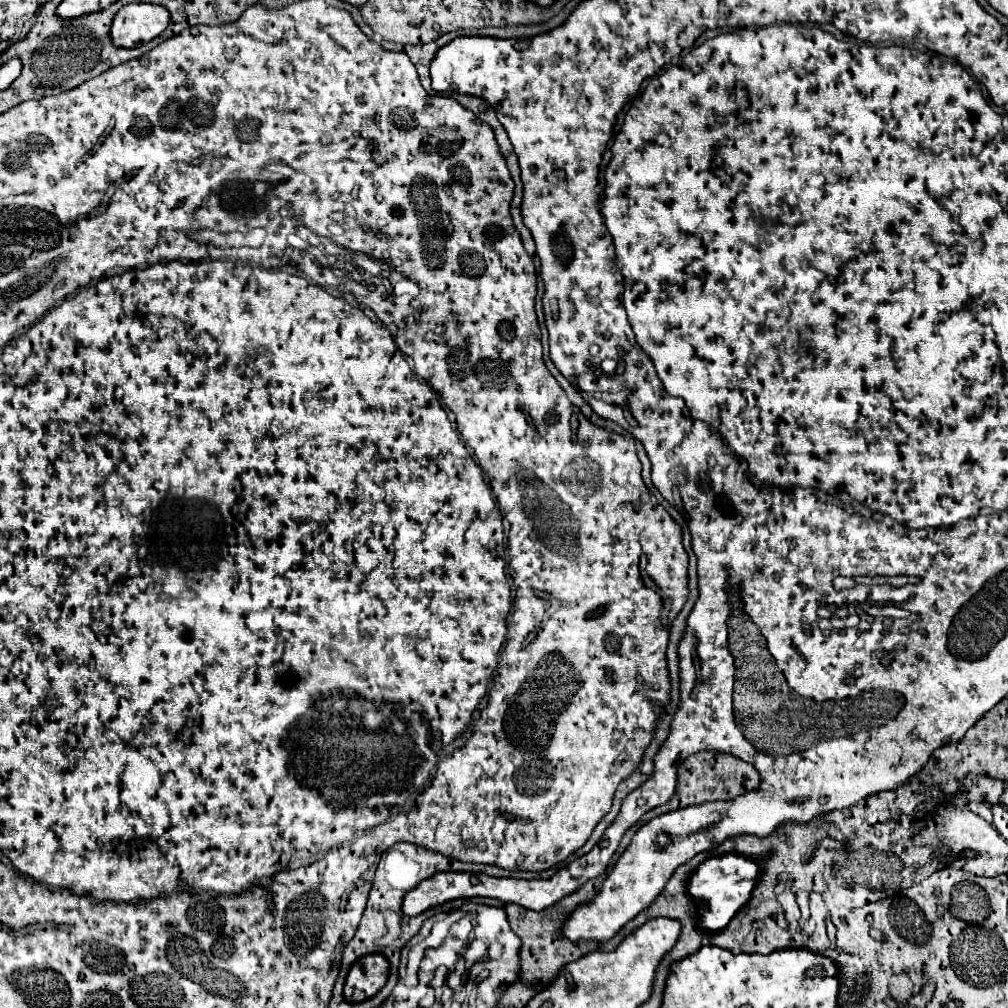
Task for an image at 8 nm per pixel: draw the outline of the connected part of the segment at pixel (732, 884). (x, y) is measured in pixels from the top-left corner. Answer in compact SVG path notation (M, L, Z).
M733 853L705 859L701 863L701 867L697 867L697 871L691 875L689 885L687 885L695 903L705 901L703 909L699 909L699 913L701 913L699 927L705 931L711 931L711 933L723 929L731 921L731 917L743 905L747 905L759 877L761 877L761 865L757 859L745 859L745 855L733 855Z

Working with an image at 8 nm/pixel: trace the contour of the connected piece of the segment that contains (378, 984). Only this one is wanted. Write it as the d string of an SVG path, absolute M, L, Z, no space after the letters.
M381 953L365 955L357 959L357 963L353 963L353 967L349 969L343 989L345 999L349 999L351 1003L361 1001L363 999L361 995L369 999L377 991L381 991L387 979L389 979L389 961Z

